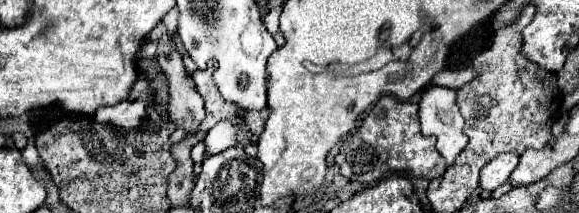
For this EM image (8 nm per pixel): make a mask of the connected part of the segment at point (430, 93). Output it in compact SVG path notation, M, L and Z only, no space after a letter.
M439 85L427 87L419 101L419 117L421 133L437 137L435 149L447 166L453 165L467 141L467 135L463 133L465 121L457 107L457 91Z

